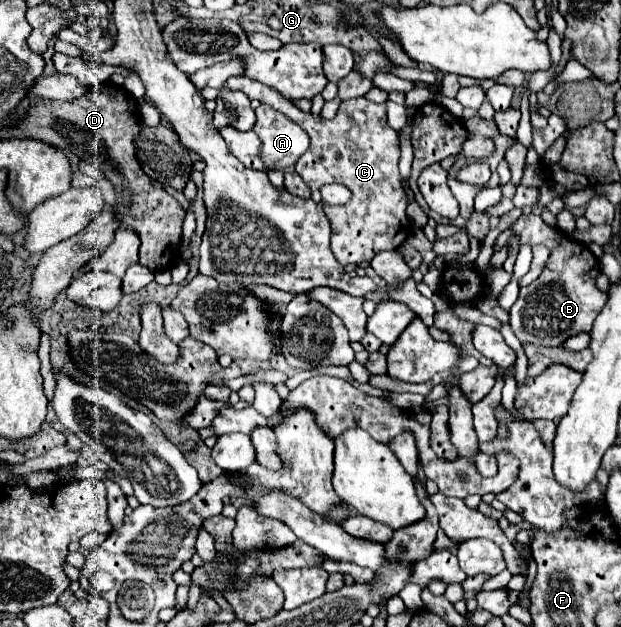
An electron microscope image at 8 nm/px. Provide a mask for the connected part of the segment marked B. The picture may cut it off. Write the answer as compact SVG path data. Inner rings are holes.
M523 213L517 221L511 223L509 229L519 239L519 243L527 243L531 247L545 245L551 251L543 273L535 279L535 283L519 289L519 297L509 311L509 323L517 339L523 345L533 343L559 347L567 337L581 331L591 331L595 317L605 305L605 293L595 285L601 273L599 259L589 251L589 247L581 245L569 233L545 223L539 215Z

